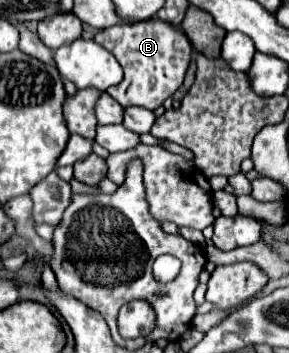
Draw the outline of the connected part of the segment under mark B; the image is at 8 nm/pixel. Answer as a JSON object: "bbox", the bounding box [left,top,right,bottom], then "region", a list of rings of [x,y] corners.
{"bbox":[94,18,192,110],"region":[[[158,18],[100,30],[94,40],[108,52],[112,52],[124,68],[124,80],[106,90],[124,108],[142,106],[156,110],[158,106],[162,106],[162,102],[182,86],[186,68],[192,58],[192,44],[184,36],[184,32]]]}

